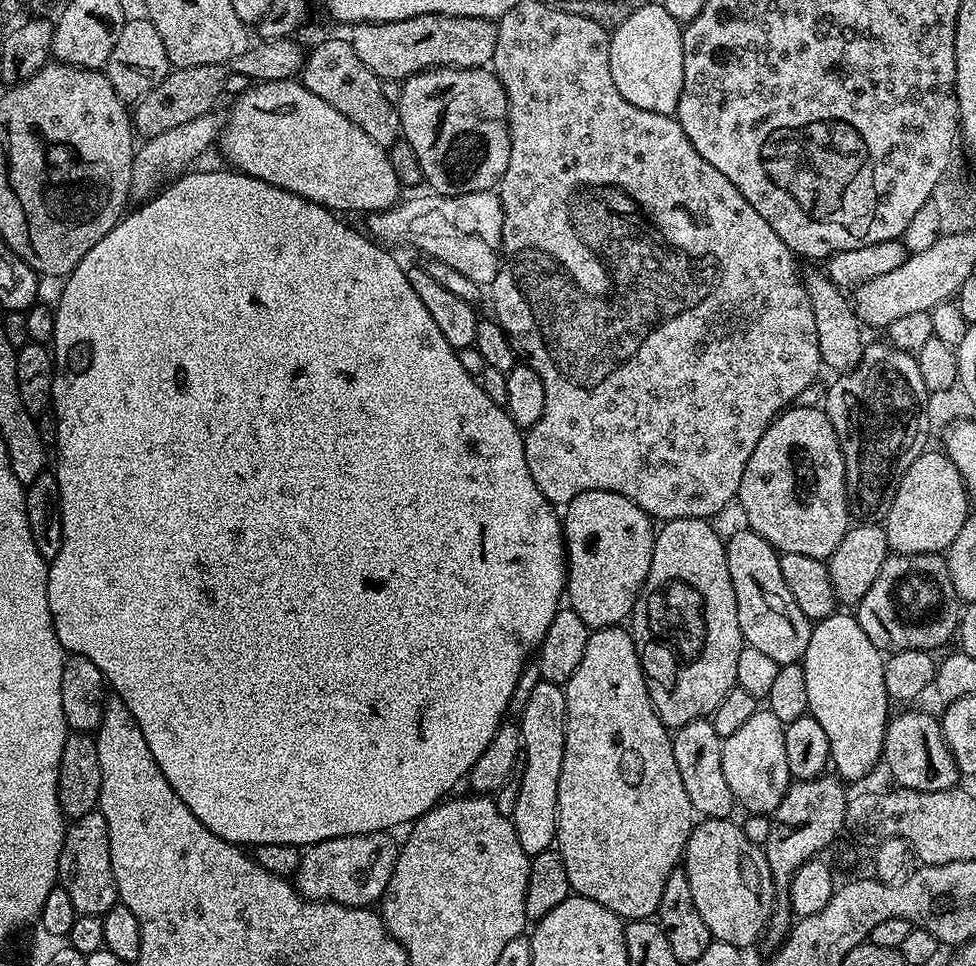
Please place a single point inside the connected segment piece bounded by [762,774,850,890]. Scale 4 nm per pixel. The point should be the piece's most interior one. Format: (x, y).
(812, 812)

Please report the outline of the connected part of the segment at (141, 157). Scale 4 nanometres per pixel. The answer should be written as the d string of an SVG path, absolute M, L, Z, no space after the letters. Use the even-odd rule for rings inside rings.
M213 108L188 122L145 139L141 143L142 146L139 145L133 153L131 195L140 196L139 198L149 197L155 191L154 182L166 177L169 179L191 167L190 164L213 144L213 139L223 133L226 120L227 113L223 109L220 111L220 108Z

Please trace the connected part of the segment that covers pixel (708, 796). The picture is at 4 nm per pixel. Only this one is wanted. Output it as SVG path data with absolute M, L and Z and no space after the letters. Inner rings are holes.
M711 719L695 720L671 733L674 762L678 762L678 774L682 774L682 786L686 786L686 798L690 798L693 813L704 818L728 818L733 815L734 801L730 786L726 786L726 774L722 774L722 738L714 730Z

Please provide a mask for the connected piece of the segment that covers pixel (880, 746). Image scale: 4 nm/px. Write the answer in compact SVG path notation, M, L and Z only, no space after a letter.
M837 610L824 620L813 623L810 634L810 646L806 646L806 654L802 661L806 674L806 698L808 712L826 730L826 738L830 738L830 761L835 775L841 781L860 780L872 772L875 764L881 763L884 754L884 735L890 719L890 701L886 694L884 681L885 657L881 649L866 638L866 630L857 622L855 615Z

